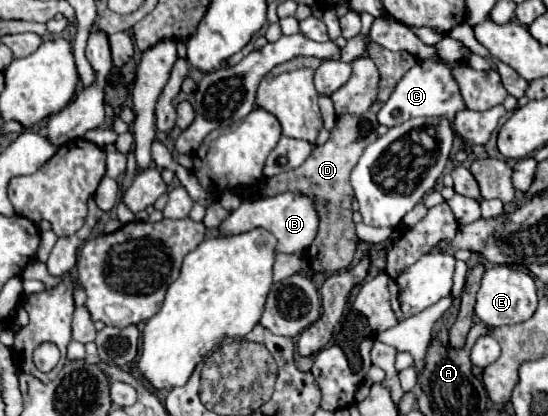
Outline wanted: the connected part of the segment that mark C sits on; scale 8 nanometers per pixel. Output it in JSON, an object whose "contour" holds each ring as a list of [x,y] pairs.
{"contour":[[[436,59],[418,61],[396,85],[390,99],[378,111],[378,123],[386,127],[400,125],[410,117],[428,117],[428,115],[444,115],[452,121],[456,109],[462,107],[460,89],[456,89],[456,81],[452,81],[450,69],[446,63],[436,63]]]}

